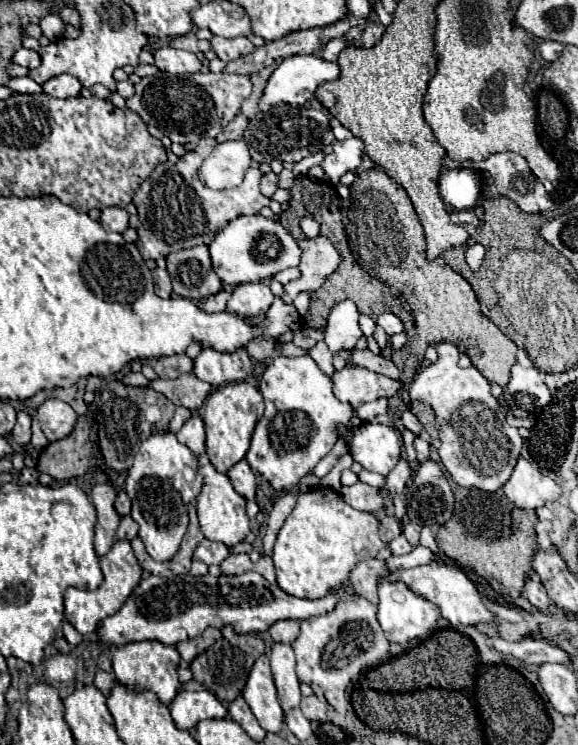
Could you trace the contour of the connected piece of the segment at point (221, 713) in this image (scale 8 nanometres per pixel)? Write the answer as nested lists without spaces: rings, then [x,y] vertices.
[[[179,691],[169,709],[179,729],[193,729],[201,719],[223,719],[227,715],[223,703],[209,691]]]

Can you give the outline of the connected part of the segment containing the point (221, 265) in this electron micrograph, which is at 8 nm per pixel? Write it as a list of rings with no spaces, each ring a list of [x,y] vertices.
[[[257,213],[257,215],[233,219],[213,239],[213,243],[209,245],[209,253],[211,253],[215,273],[221,277],[221,281],[225,285],[237,285],[237,283],[261,281],[261,279],[273,277],[275,273],[287,267],[297,267],[303,251],[279,221],[267,219]]]

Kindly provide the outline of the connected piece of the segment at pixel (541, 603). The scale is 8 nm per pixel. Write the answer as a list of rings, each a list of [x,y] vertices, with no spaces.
[[[537,579],[527,581],[527,585],[525,585],[525,597],[527,597],[529,603],[535,605],[539,611],[545,611],[545,609],[549,607],[549,603],[551,603],[545,587],[543,587],[541,581],[537,581]]]

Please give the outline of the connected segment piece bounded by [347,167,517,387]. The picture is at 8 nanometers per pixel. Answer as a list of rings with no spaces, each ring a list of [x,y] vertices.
[[[373,167],[357,175],[351,185],[351,197],[353,204],[347,217],[357,227],[359,245],[359,251],[354,246],[352,252],[356,256],[359,253],[357,259],[371,277],[401,291],[413,313],[415,337],[399,351],[393,351],[393,363],[401,371],[401,381],[405,385],[411,383],[429,345],[449,341],[471,357],[473,365],[485,379],[505,387],[509,383],[511,367],[515,365],[517,345],[481,313],[471,285],[459,273],[455,273],[449,265],[439,265],[425,257],[423,227],[405,189],[383,169]]]

